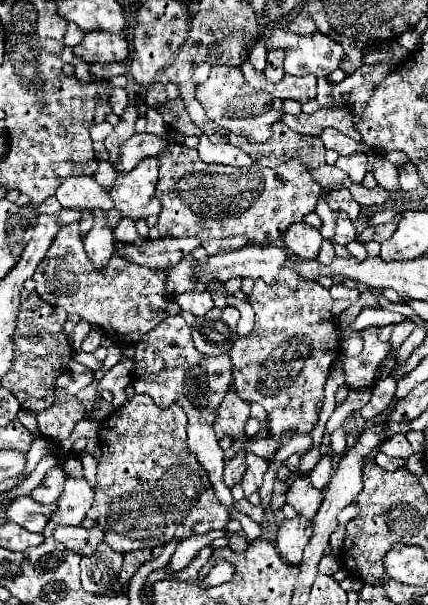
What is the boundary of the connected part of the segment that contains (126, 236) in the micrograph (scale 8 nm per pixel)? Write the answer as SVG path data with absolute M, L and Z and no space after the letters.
M122 218L118 228L114 230L114 236L120 240L120 242L134 242L134 244L142 244L142 242L148 242L148 236L140 236L136 232L136 226L130 218Z

